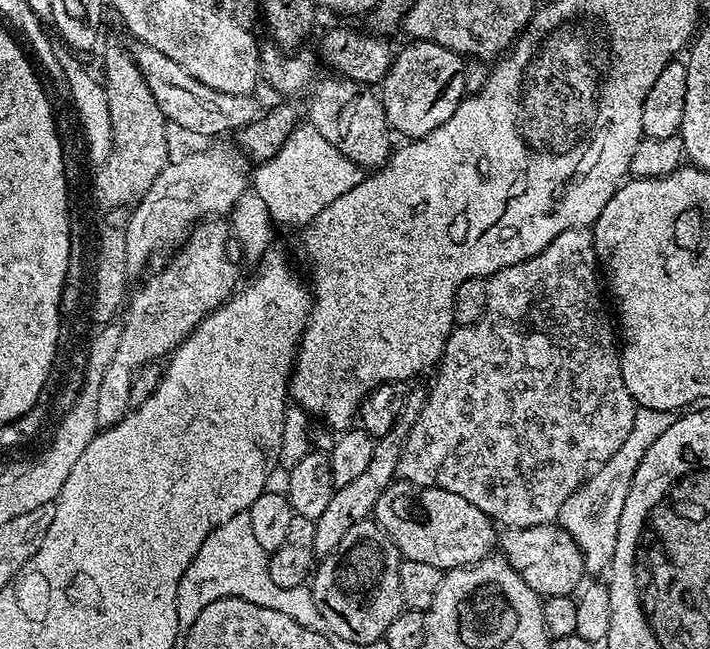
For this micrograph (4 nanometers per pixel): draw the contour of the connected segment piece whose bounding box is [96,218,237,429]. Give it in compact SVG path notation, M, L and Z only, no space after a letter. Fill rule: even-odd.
M223 219L201 220L173 255L177 256L161 272L154 273L137 292L135 289L127 297L118 350L110 366L106 366L106 374L98 389L96 413L101 429L112 428L128 416L131 383L140 368L159 361L159 356L167 357L175 352L205 316L229 299L237 284L236 268L228 261L228 240L230 228Z

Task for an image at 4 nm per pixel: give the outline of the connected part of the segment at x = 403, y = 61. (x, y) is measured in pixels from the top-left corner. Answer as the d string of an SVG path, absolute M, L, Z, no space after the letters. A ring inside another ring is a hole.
M415 40L395 53L390 70L382 81L384 113L389 129L401 132L404 138L419 138L430 134L454 110L466 93L463 86L465 57L433 41ZM384 88L384 92L383 92Z

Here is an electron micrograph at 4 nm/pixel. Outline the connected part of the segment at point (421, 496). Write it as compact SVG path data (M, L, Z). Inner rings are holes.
M393 482L382 494L382 498L378 498L374 519L379 524L382 531L387 534L394 542L394 546L398 546L401 557L414 562L427 562L429 566L438 566L445 570L449 568L465 568L468 564L476 564L479 560L484 560L487 556L493 555L494 549L498 544L498 528L497 525L482 510L478 510L478 506L474 506L470 502L466 502L466 498L462 498L462 494L450 494L450 490L442 490L441 488L417 488L407 482Z

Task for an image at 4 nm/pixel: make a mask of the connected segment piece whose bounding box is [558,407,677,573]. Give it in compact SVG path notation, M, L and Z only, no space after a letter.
M637 407L634 426L630 434L626 434L626 442L622 442L618 451L589 475L577 492L562 502L558 524L577 543L589 573L600 572L603 568L605 571L611 565L618 546L618 522L622 518L622 506L626 506L626 494L630 494L634 470L638 470L638 462L642 462L646 450L650 450L652 443L676 421L676 417L676 412Z

